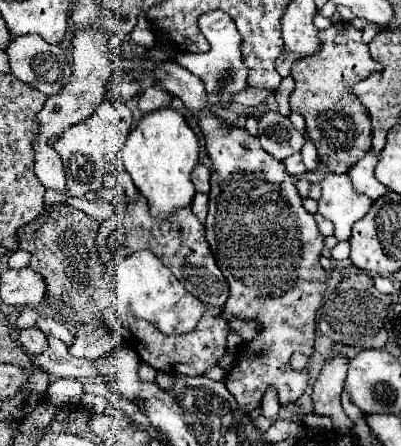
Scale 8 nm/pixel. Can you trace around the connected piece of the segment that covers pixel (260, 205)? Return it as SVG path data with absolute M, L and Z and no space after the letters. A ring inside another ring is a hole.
M175 60L165 64L155 64L155 76L159 84L173 96L181 98L185 108L199 120L199 128L205 138L205 152L209 154L213 168L211 168L211 192L209 192L209 214L205 220L205 238L209 242L209 248L219 262L221 272L225 274L229 282L229 300L225 304L225 314L231 314L241 320L259 320L261 322L261 334L249 342L249 346L243 346L241 358L231 368L229 378L225 380L225 386L229 386L229 392L235 396L237 404L245 408L245 412L257 410L261 406L261 398L269 386L277 388L281 406L295 402L301 398L301 394L307 388L307 370L291 370L287 368L287 362L293 352L301 352L305 356L311 356L313 340L315 340L315 318L317 310L323 304L323 294L327 288L327 274L323 266L319 264L321 250L325 248L325 238L321 236L317 222L313 214L309 214L303 204L301 196L295 188L297 178L289 176L285 172L285 164L279 160L273 160L259 144L257 136L251 136L245 128L237 128L235 124L227 124L221 118L217 118L205 96L205 84L191 74L189 70L175 64ZM249 142L251 148L243 148L241 144Z

